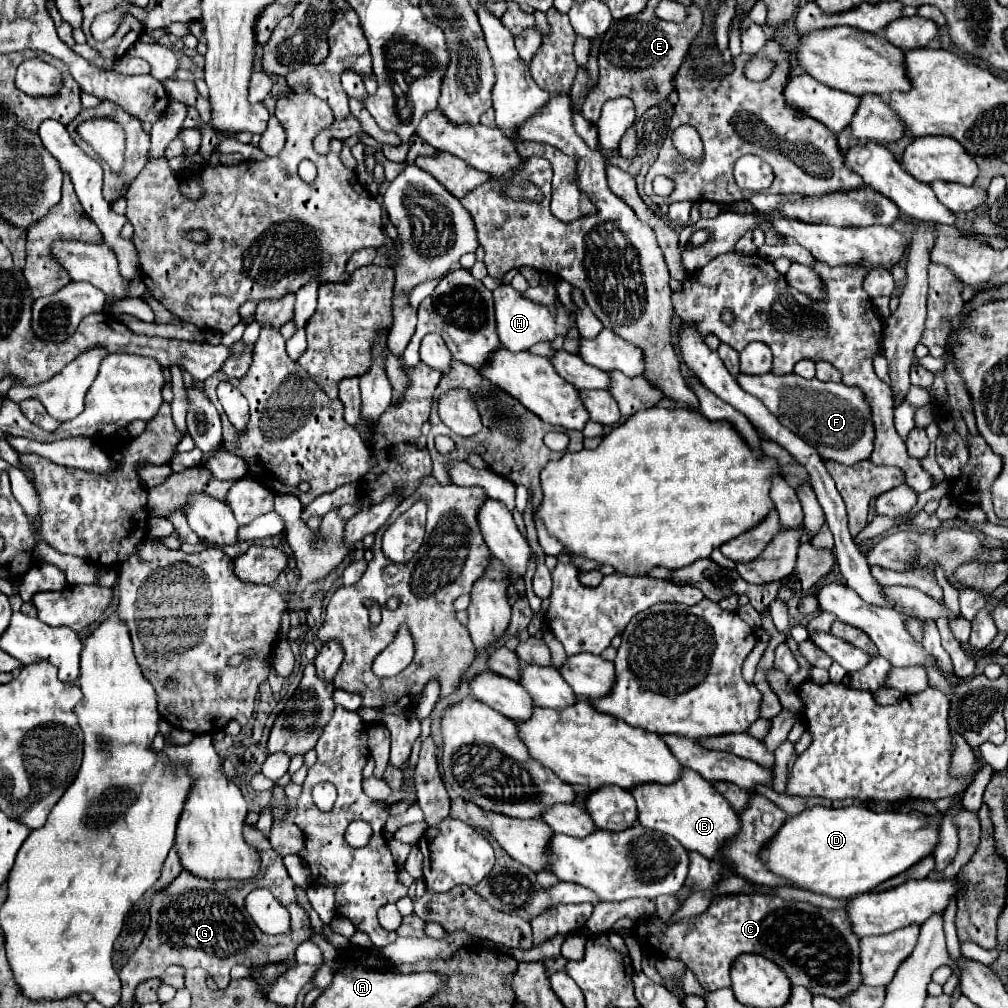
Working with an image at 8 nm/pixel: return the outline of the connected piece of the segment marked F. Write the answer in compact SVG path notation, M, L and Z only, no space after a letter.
M795 373L791 375L737 375L737 383L751 395L759 397L781 425L787 425L793 433L803 437L811 447L817 447L819 455L829 461L839 461L843 465L855 465L869 459L875 439L875 429L871 421L871 409L857 387L843 383L823 383L819 379L803 379Z

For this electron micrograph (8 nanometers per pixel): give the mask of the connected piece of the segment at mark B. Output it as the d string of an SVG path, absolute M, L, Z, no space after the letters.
M683 769L683 777L673 785L639 785L631 791L639 807L639 821L643 827L675 837L687 851L697 851L709 861L725 863L727 843L739 835L739 817L737 811L729 805L717 789L705 781L699 773Z

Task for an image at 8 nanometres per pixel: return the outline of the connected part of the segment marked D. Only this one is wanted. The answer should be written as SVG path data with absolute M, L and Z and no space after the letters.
M817 805L805 809L795 817L787 817L779 833L761 851L761 859L775 875L785 877L799 889L807 889L829 897L853 897L859 893L867 893L875 889L879 883L907 871L915 863L931 855L935 851L935 845L939 845L939 823L931 819L919 819L917 815L895 811L875 813L867 807L855 805L843 809L827 809Z

